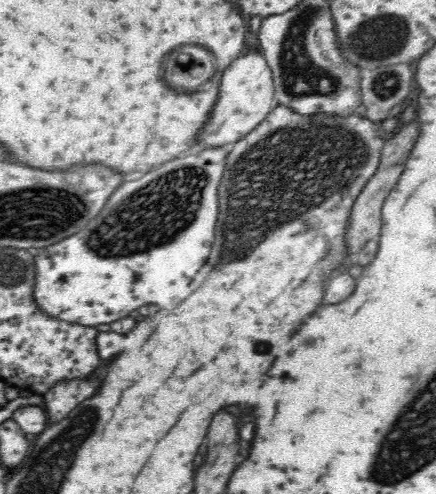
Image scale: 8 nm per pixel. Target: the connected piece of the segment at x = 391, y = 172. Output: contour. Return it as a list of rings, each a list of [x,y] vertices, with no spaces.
[[[407,124],[398,129],[398,132],[392,133],[388,140],[385,141],[381,150],[380,164],[378,165],[375,175],[372,180],[366,184],[366,188],[360,192],[360,198],[356,200],[356,204],[352,207],[352,218],[350,218],[350,228],[345,242],[347,242],[347,250],[349,254],[355,256],[361,251],[369,240],[374,240],[380,237],[382,232],[382,205],[390,191],[398,182],[402,171],[405,168],[406,160],[416,144],[416,134],[418,134],[418,126],[414,124]]]

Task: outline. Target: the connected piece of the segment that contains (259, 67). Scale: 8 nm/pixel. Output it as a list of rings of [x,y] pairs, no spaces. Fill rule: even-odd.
[[[252,50],[232,61],[221,74],[220,93],[205,129],[199,134],[198,146],[229,146],[252,132],[278,104],[275,100],[273,72],[265,56]]]

